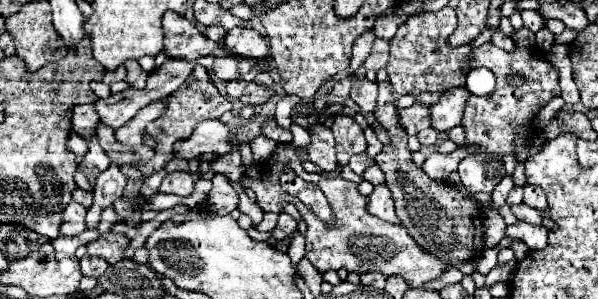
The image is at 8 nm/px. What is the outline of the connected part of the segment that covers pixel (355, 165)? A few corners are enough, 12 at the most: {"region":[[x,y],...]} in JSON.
{"region":[[363,154],[354,155],[348,165],[355,174],[362,176],[375,160]]}

